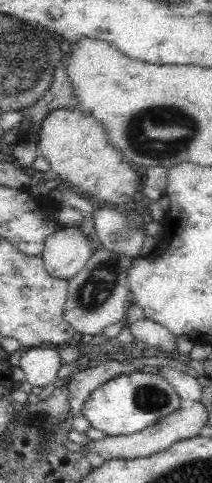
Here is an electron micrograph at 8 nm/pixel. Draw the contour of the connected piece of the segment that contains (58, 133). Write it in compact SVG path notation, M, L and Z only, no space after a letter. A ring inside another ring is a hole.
M77 107L49 111L49 115L41 121L37 151L65 183L77 187L81 193L89 193L97 201L117 203L120 207L129 204L139 191L135 166L119 157L118 149L108 139L104 125Z

